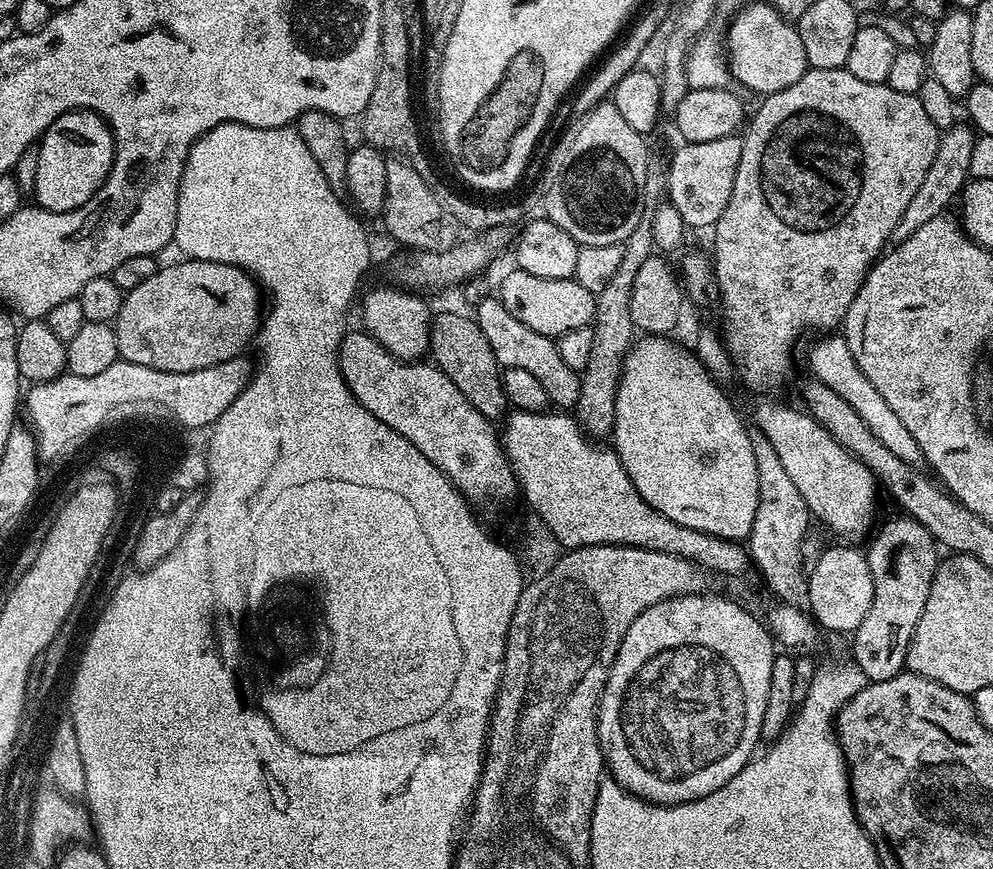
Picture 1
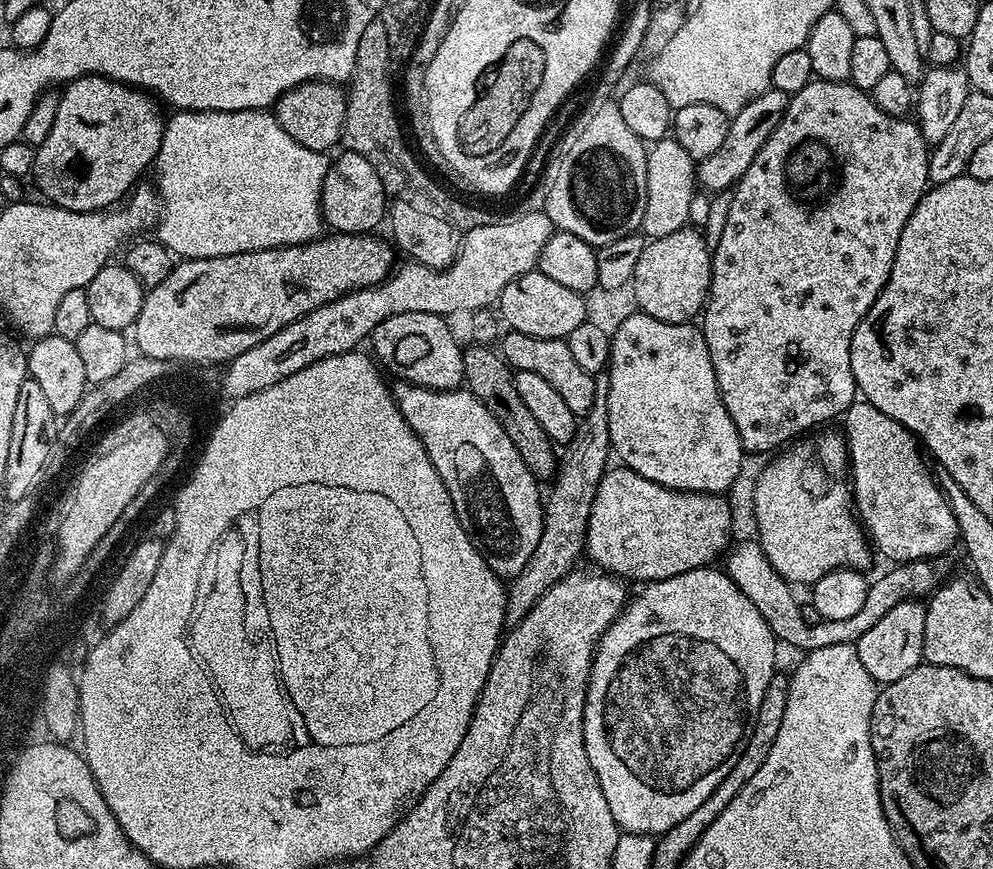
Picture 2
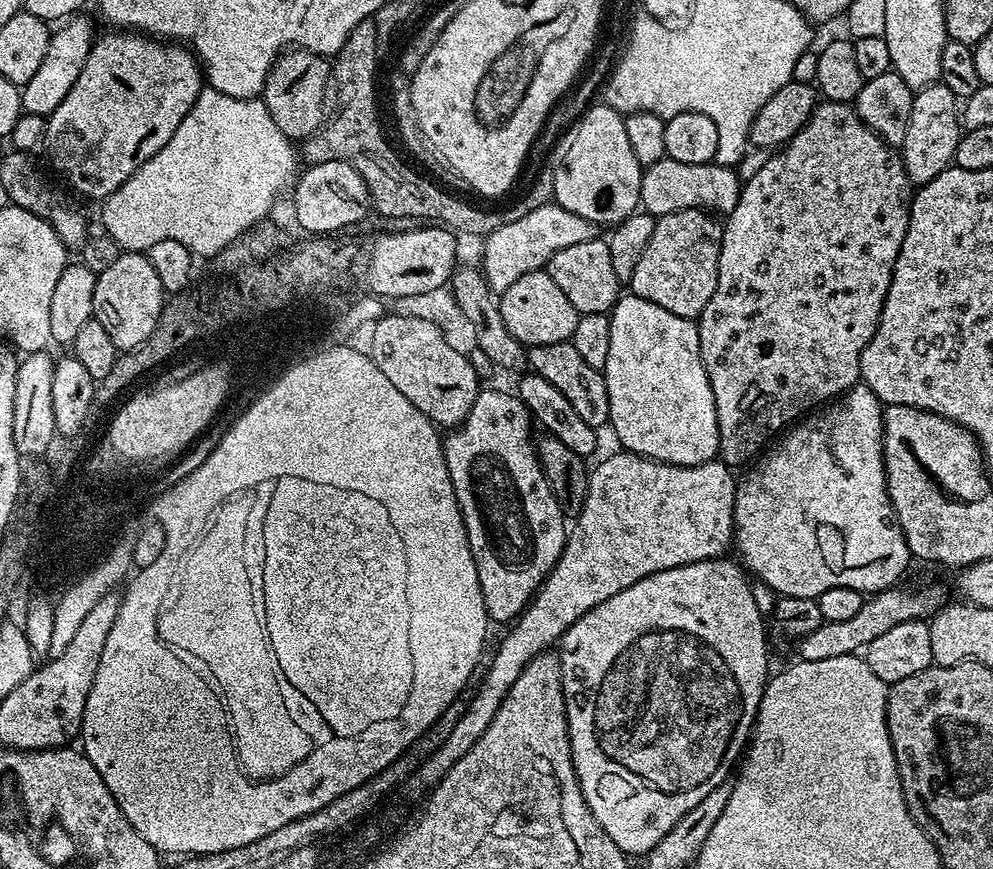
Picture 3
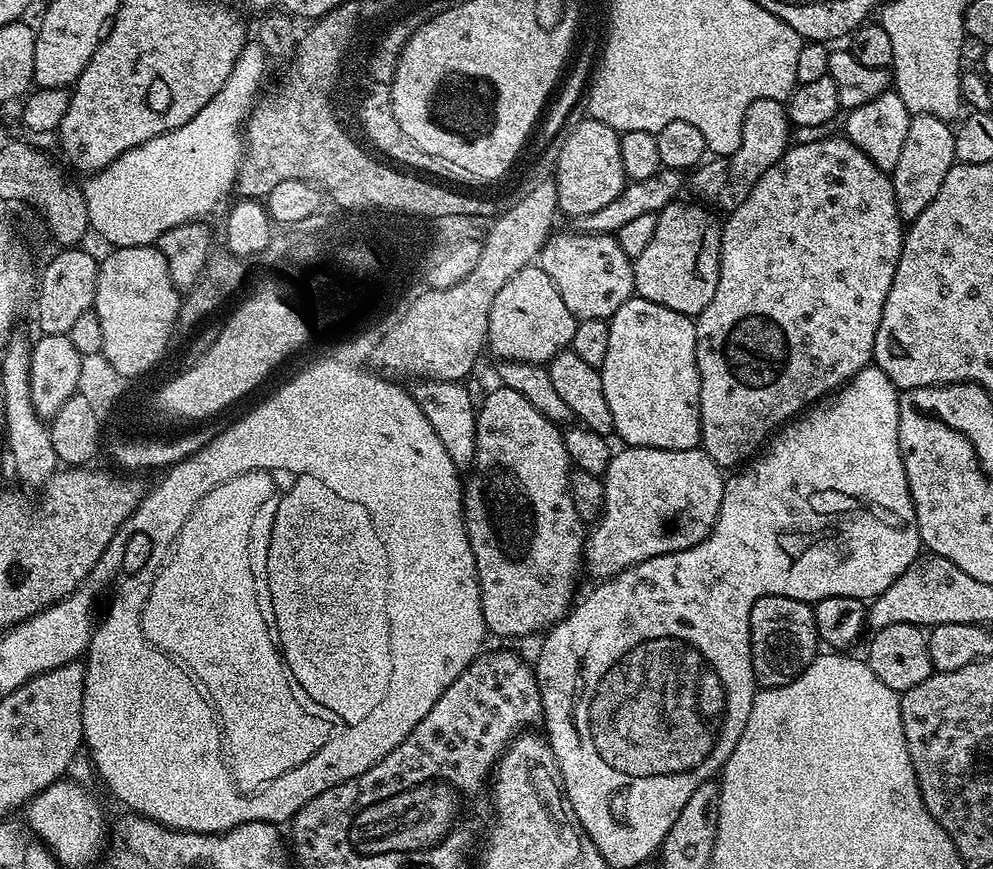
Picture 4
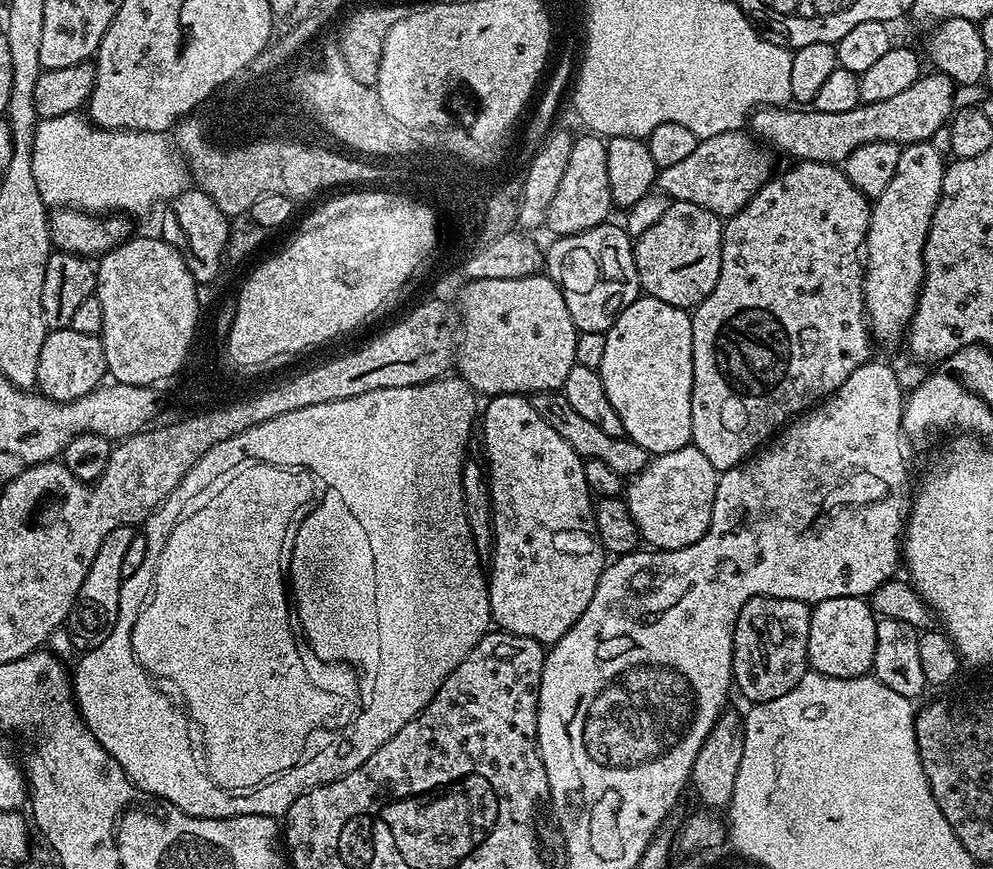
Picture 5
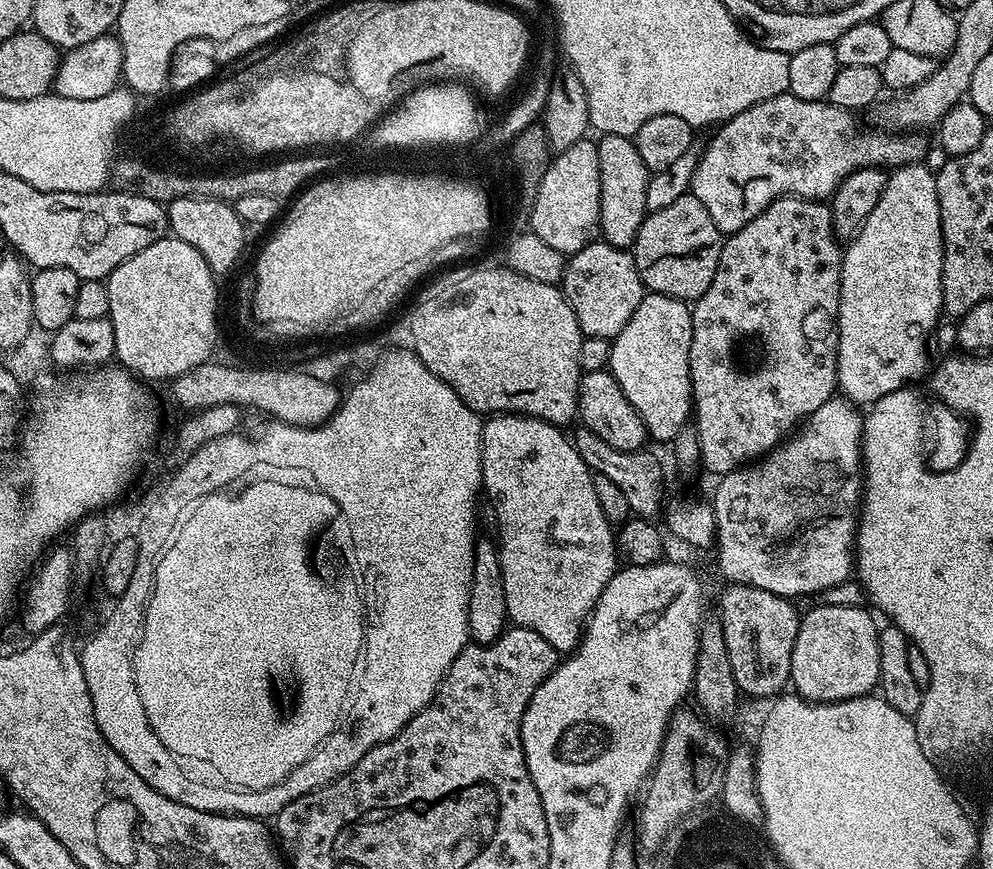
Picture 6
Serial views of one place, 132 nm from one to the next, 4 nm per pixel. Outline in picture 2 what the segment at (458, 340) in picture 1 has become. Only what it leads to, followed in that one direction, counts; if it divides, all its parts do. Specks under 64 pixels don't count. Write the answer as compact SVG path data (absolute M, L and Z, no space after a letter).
M479 343L463 349L464 354L464 384L467 391L472 392L498 418L502 430L514 442L518 454L522 454L522 462L532 471L537 481L548 482L556 475L558 467L558 452L554 447L552 439L542 430L542 425L534 419L534 414L530 414L527 406L522 406L522 398L518 394L516 377L513 369L504 363L503 356L499 351Z

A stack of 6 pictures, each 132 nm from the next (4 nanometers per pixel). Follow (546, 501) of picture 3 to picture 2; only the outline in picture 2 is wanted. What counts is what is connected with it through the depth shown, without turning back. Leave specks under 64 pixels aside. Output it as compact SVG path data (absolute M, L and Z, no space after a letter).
M403 382L393 383L391 390L402 418L406 418L410 430L414 430L422 442L430 462L434 462L434 470L438 470L450 494L458 522L462 522L462 530L466 530L470 542L474 542L478 554L482 554L486 566L490 566L495 576L515 578L522 566L530 562L530 554L534 554L534 546L538 546L538 538L542 538L544 525L542 488L526 462L522 462L522 454L518 454L514 442L510 442L498 418L494 418L494 414L490 414L490 410L486 410L484 403L472 392L439 392L433 388Z

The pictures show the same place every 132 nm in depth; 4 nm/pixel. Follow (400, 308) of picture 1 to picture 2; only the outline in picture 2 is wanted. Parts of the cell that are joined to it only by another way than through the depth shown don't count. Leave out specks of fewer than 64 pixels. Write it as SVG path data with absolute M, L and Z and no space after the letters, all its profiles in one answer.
M417 312L394 314L372 331L371 344L379 367L389 377L396 376L392 378L397 381L439 392L450 392L464 384L462 344L454 338L449 321L443 316Z

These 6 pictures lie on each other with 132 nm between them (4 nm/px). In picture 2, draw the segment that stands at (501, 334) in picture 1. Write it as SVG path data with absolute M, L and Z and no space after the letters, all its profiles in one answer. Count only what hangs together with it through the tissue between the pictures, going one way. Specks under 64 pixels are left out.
M508 330L499 341L498 351L509 368L516 372L530 370L530 374L539 374L544 381L550 382L550 386L558 390L559 396L565 400L566 406L570 406L570 410L577 418L586 415L590 406L594 406L596 377L586 374L586 370L578 366L578 362L570 355L567 339L543 340L530 334Z

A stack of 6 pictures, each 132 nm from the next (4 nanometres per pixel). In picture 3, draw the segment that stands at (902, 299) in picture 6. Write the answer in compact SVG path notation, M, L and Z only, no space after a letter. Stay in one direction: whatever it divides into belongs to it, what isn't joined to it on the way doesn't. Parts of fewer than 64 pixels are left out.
M939 82L919 89L910 106L910 122L902 145L902 159L908 179L919 186L938 178L956 158L958 142L962 135L962 112L958 98L947 86Z

